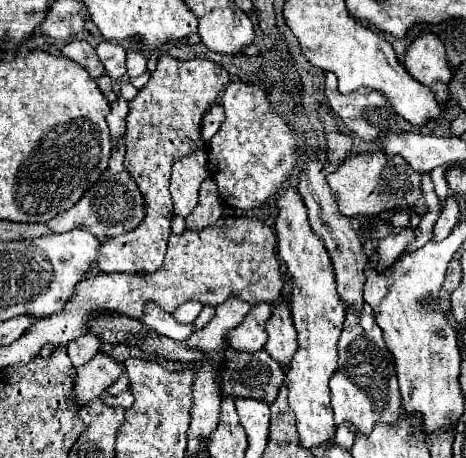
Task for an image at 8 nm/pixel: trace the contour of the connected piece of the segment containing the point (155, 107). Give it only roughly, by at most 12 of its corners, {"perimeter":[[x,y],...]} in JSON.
{"perimeter":[[159,56],[129,102],[125,164],[139,228],[103,242],[101,272],[161,268],[171,166],[205,148],[227,70]]}

